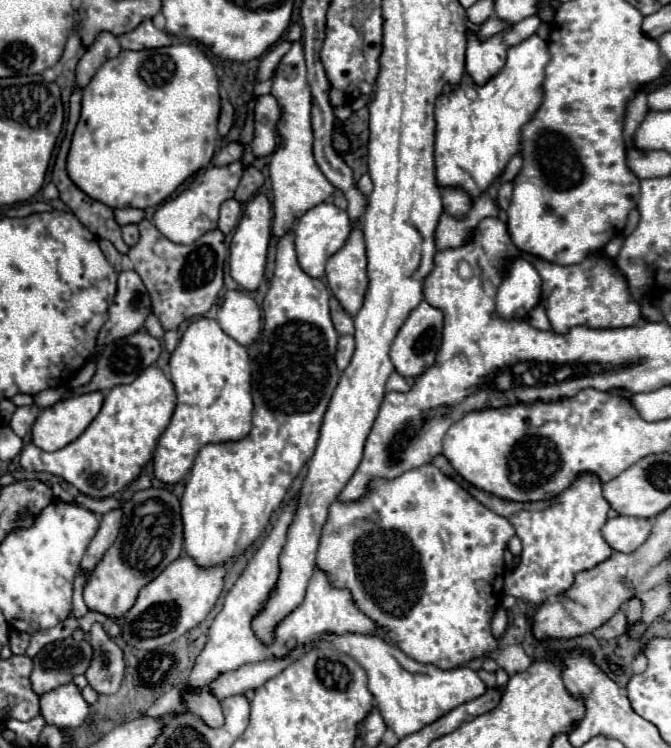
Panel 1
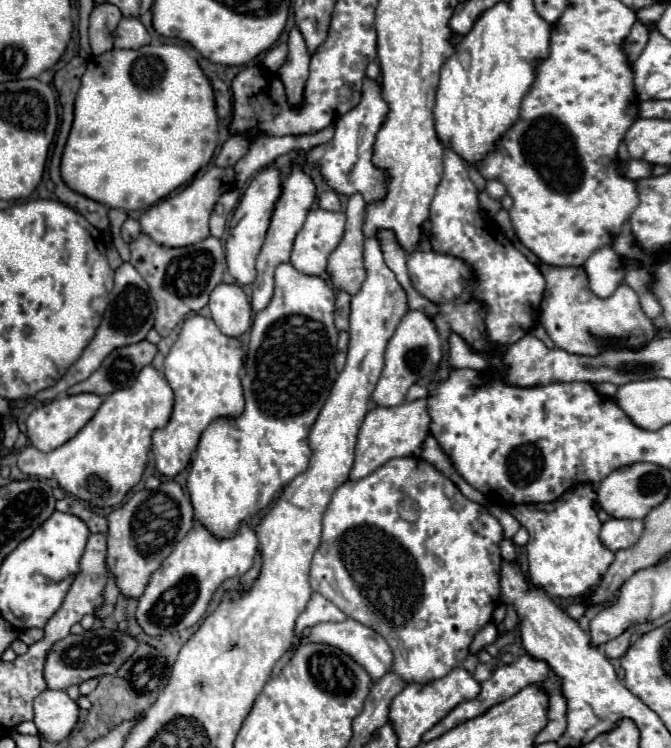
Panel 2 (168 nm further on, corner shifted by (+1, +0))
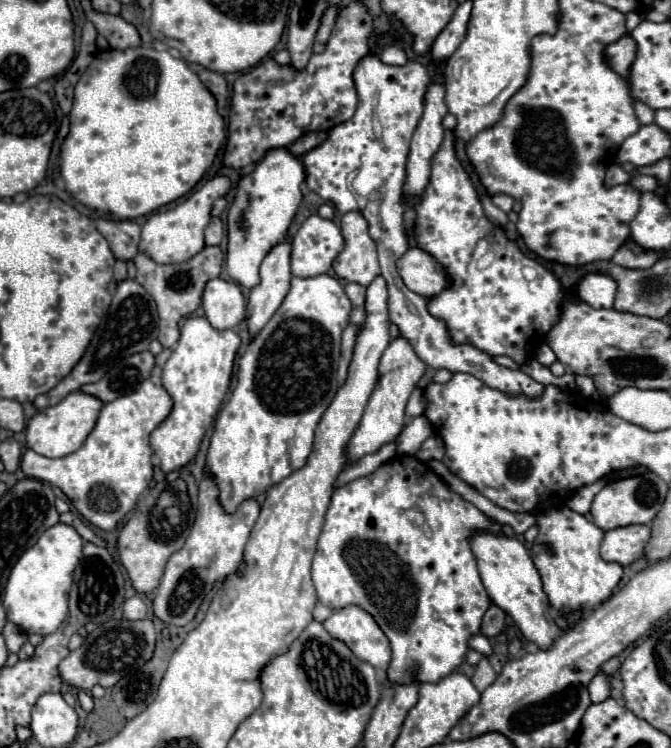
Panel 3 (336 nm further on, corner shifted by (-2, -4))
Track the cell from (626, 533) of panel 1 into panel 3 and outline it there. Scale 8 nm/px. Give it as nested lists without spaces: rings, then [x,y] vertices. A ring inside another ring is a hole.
[[[627,525],[605,533],[601,543],[601,557],[605,561],[615,561],[619,565],[631,565],[643,557],[643,547],[649,541],[649,525]]]

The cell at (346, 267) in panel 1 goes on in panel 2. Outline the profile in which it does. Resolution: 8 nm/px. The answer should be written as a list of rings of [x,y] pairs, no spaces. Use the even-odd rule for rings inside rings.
[[[360,193],[352,195],[346,205],[346,231],[340,245],[328,257],[328,273],[334,287],[356,295],[366,279],[364,269],[364,225],[366,201]]]

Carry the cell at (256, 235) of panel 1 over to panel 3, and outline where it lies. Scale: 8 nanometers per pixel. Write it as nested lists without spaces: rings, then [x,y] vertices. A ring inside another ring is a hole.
[[[285,147],[271,149],[263,161],[259,161],[251,173],[237,181],[237,195],[227,215],[227,273],[243,287],[253,289],[259,283],[259,265],[273,245],[277,245],[301,203],[301,181],[305,179],[303,163],[293,157]]]

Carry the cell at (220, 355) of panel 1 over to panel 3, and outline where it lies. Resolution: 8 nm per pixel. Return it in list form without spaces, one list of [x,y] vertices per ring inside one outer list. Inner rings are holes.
[[[189,317],[181,327],[177,349],[163,367],[163,387],[173,399],[173,411],[151,433],[151,449],[161,461],[161,471],[169,473],[185,467],[199,451],[207,427],[213,423],[231,383],[233,361],[241,339],[235,331],[219,331],[205,317]]]

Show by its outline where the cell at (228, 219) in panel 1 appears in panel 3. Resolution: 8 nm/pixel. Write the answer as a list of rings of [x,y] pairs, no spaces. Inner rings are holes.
[[[213,217],[205,231],[205,245],[219,245],[223,239],[223,221],[221,217]]]

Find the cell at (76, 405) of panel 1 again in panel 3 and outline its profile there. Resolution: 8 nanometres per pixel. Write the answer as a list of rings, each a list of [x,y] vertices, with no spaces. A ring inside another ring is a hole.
[[[81,391],[67,395],[59,405],[37,411],[31,417],[31,421],[27,423],[27,431],[25,431],[27,445],[43,457],[65,457],[65,455],[77,451],[83,445],[85,437],[95,427],[95,421],[99,417],[101,407],[103,407],[103,403],[99,403],[99,399],[95,399],[93,395],[81,393]]]

